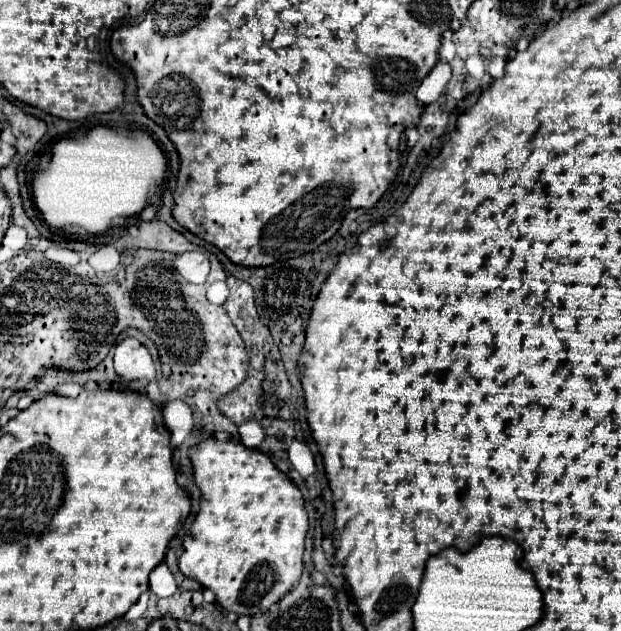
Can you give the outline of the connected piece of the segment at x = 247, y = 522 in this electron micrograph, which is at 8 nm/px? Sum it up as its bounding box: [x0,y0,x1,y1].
[179,437,309,615]

